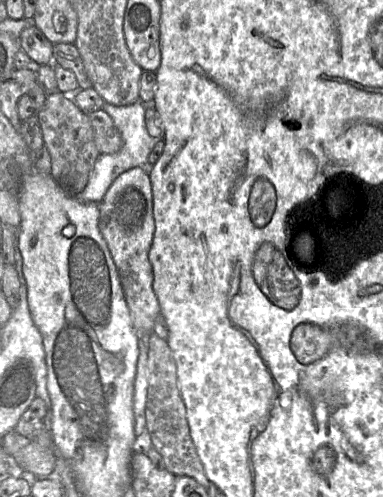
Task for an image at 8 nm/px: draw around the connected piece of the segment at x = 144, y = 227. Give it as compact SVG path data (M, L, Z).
M141 167L121 173L98 203L98 227L115 264L132 325L138 333L151 332L160 313L153 290L153 272L148 258L154 234L153 202L149 175Z

